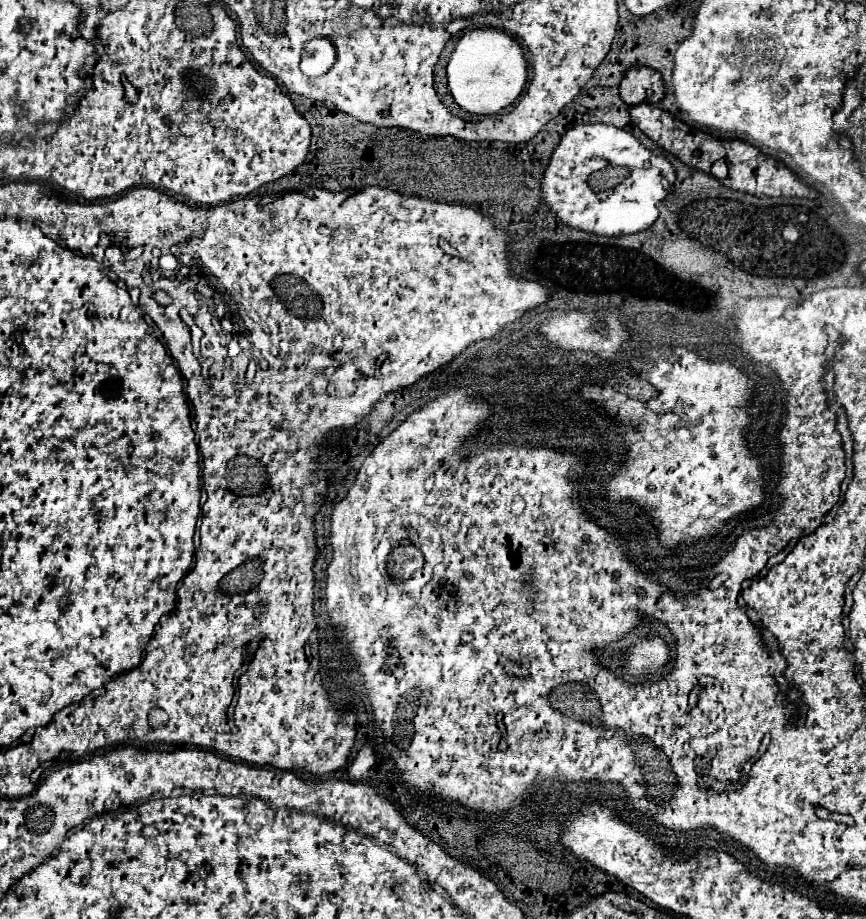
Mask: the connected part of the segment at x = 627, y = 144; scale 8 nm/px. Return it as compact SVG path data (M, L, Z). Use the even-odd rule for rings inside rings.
M580 124L570 128L554 148L540 182L540 194L542 204L546 204L562 224L600 236L622 236L652 226L658 218L656 204L664 200L672 182L672 164L664 156L644 148L632 134L608 124ZM598 168L604 169L594 172ZM590 187L596 192L606 192L596 194Z

